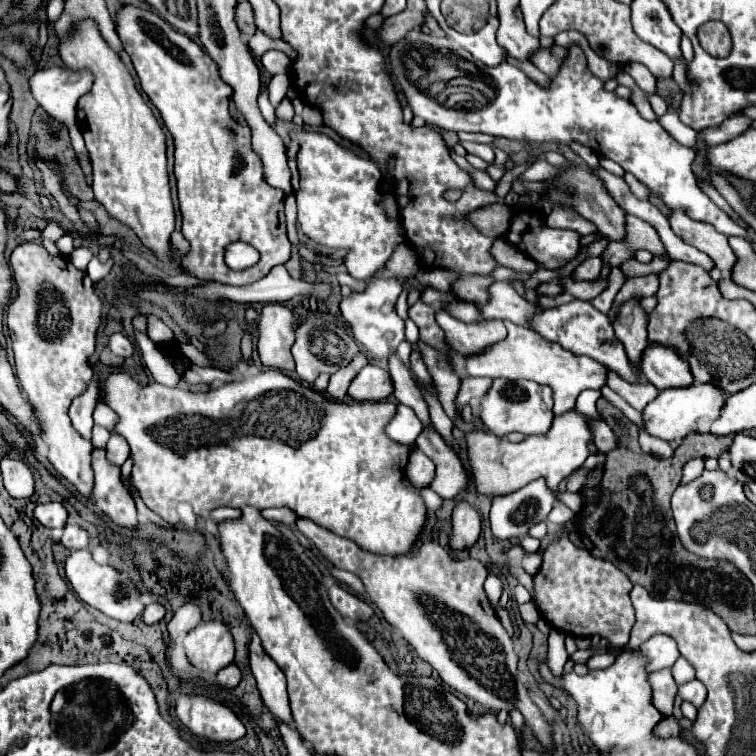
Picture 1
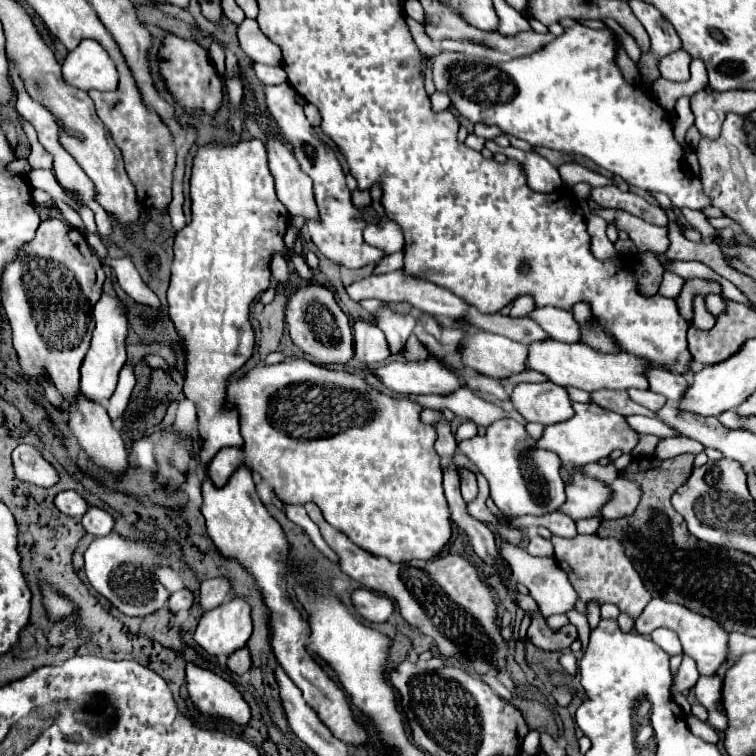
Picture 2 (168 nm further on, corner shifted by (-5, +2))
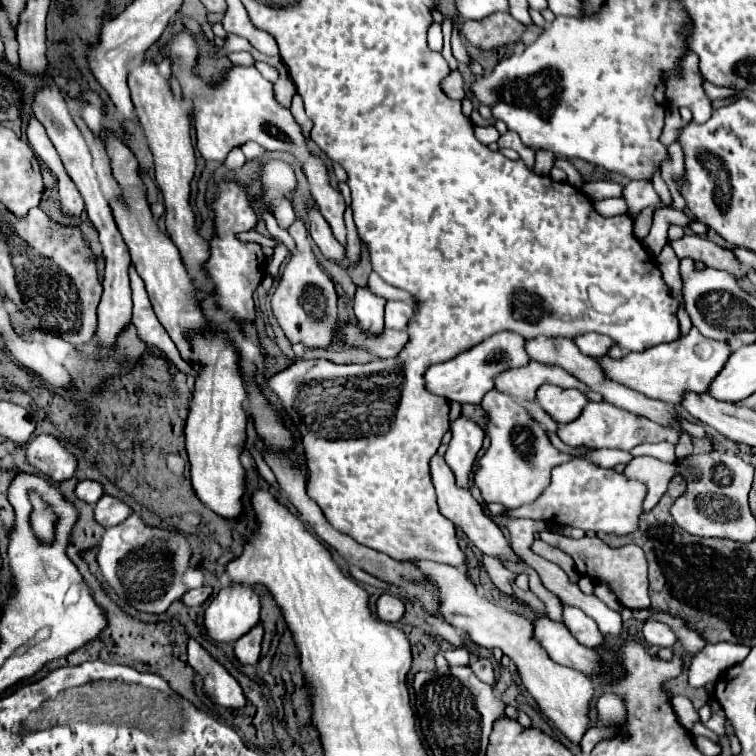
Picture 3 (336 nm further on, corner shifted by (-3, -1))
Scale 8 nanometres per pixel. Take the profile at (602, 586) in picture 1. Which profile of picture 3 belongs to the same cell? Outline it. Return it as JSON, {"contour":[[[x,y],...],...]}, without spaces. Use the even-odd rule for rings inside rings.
{"contour":[[[544,530],[540,532],[540,540],[554,546],[554,548],[560,548],[562,552],[566,552],[568,556],[580,556],[580,564],[582,564],[582,574],[592,578],[592,582],[604,582],[612,588],[612,592],[616,594],[618,602],[624,606],[624,608],[630,608],[630,610],[642,610],[642,608],[650,608],[650,596],[648,596],[648,570],[646,570],[646,558],[644,558],[644,552],[642,548],[634,546],[634,544],[626,544],[626,546],[620,546],[620,548],[610,548],[606,546],[600,538],[580,538],[580,540],[574,540],[574,538],[566,538],[558,532],[550,532],[550,530]]]}

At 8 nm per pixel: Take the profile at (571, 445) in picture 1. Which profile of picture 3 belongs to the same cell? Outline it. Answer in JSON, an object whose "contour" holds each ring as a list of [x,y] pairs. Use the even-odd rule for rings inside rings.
{"contour":[[[590,402],[586,404],[586,408],[582,410],[582,414],[568,422],[558,426],[556,434],[560,436],[560,440],[564,444],[568,444],[574,450],[580,448],[588,448],[588,450],[596,450],[596,448],[618,448],[618,450],[632,450],[634,446],[640,444],[658,444],[658,442],[670,442],[670,444],[678,444],[678,434],[670,428],[662,428],[660,424],[654,424],[642,416],[634,416],[622,408],[616,408],[608,402]]]}

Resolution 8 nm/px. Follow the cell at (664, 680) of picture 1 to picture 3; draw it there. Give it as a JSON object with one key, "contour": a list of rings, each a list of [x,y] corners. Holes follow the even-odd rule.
{"contour":[[[718,642],[718,644],[708,644],[698,656],[692,658],[688,666],[688,682],[690,686],[704,686],[706,682],[712,682],[718,678],[720,672],[726,668],[740,664],[748,656],[750,648],[730,644],[730,642]]]}

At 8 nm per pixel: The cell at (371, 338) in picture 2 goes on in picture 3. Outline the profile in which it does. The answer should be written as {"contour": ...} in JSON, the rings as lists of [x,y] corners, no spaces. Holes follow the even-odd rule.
{"contour":[[[358,288],[354,298],[354,316],[362,332],[380,336],[384,329],[384,308],[386,300],[370,294],[368,288]]]}

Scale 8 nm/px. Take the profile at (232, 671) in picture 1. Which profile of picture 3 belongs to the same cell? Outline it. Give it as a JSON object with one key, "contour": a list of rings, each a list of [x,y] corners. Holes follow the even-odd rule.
{"contour":[[[258,624],[234,644],[234,654],[238,662],[246,666],[254,666],[260,656],[260,642],[262,642],[262,626]]]}

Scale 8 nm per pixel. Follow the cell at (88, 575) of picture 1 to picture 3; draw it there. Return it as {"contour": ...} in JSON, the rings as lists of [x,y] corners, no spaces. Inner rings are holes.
{"contour":[[[130,514],[122,524],[108,528],[100,540],[96,562],[102,572],[104,582],[120,596],[126,598],[128,604],[136,606],[138,612],[148,612],[148,614],[162,614],[166,608],[180,600],[182,594],[186,592],[186,586],[182,584],[182,574],[188,568],[188,558],[190,558],[190,544],[184,534],[180,532],[170,532],[170,530],[160,530],[160,528],[150,528],[142,522],[138,514]]]}

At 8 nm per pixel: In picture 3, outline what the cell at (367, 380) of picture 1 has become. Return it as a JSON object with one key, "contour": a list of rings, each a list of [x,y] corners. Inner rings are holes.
{"contour":[[[496,332],[490,338],[482,340],[480,344],[472,346],[470,350],[460,352],[458,356],[454,356],[452,360],[440,362],[440,364],[432,364],[426,372],[424,372],[424,386],[428,392],[446,398],[448,402],[470,402],[470,404],[478,404],[484,394],[488,390],[494,388],[494,376],[506,368],[516,368],[526,364],[528,354],[522,348],[522,336],[516,332]]]}

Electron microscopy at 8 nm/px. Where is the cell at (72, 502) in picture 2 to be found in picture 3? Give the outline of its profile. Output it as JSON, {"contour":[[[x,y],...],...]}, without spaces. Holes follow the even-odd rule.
{"contour":[[[82,480],[78,486],[76,486],[76,498],[86,502],[86,504],[96,504],[98,498],[102,496],[102,486],[98,482],[92,482],[92,480]]]}

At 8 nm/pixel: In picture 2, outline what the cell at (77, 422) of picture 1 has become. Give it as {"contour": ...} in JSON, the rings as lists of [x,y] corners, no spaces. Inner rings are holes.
{"contour":[[[102,293],[100,301],[94,305],[94,319],[96,319],[96,329],[92,337],[90,351],[86,353],[82,361],[82,379],[80,379],[80,389],[86,397],[90,397],[96,403],[106,403],[118,383],[118,371],[126,363],[126,337],[128,337],[128,317],[126,317],[126,303],[118,297],[112,297],[108,293]]]}

